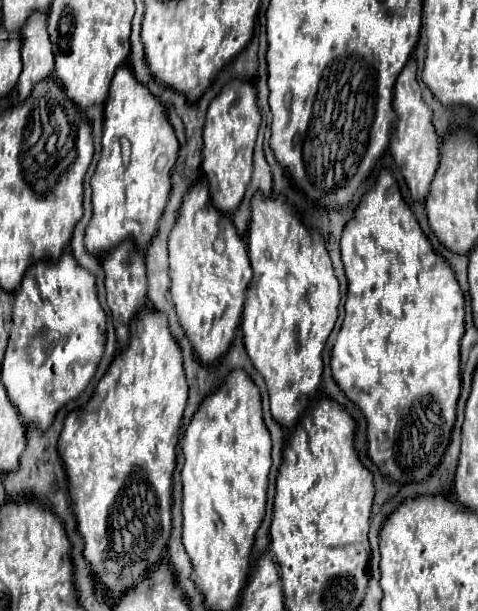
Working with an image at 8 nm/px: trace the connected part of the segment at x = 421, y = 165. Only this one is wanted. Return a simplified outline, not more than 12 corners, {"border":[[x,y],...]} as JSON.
{"border":[[412,57],[396,79],[390,153],[412,199],[428,195],[440,143]]}

